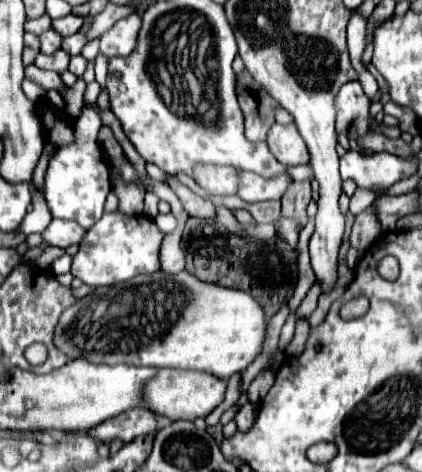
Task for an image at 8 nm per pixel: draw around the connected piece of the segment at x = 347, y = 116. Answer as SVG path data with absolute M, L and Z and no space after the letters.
M347 82L335 98L337 106L337 132L345 134L349 140L357 140L363 134L385 134L389 138L399 138L401 130L397 126L377 124L371 118L371 98L363 92L361 82Z

